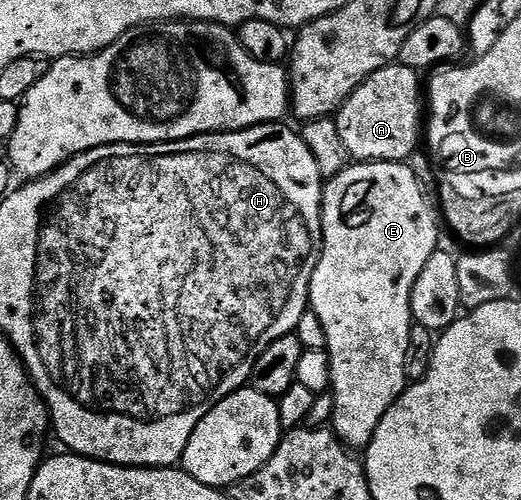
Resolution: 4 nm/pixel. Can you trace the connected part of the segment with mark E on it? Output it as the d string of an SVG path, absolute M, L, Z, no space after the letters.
M355 162L348 164L340 174L330 179L323 187L323 253L320 254L319 263L313 272L309 306L320 317L320 322L324 326L327 337L325 350L331 356L329 367L330 392L335 398L333 429L335 435L352 451L362 451L371 443L373 432L377 432L377 424L381 424L385 412L389 412L391 405L401 397L409 385L405 372L405 356L409 352L409 336L413 325L411 293L413 292L413 284L417 284L417 276L421 276L421 268L425 268L429 256L433 256L433 252L440 249L438 221L440 222L437 211L429 208L424 201L424 195L421 193L417 177L407 164L401 162Z

